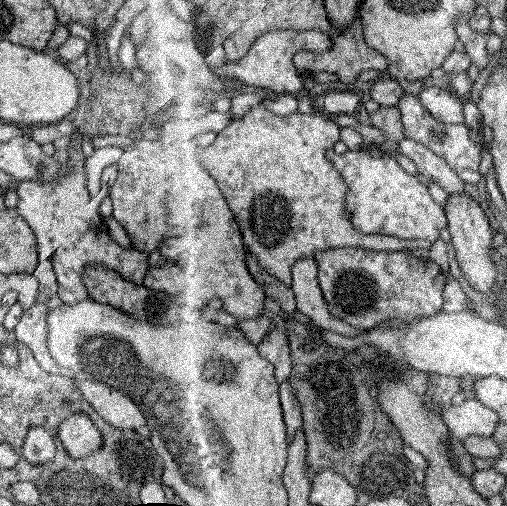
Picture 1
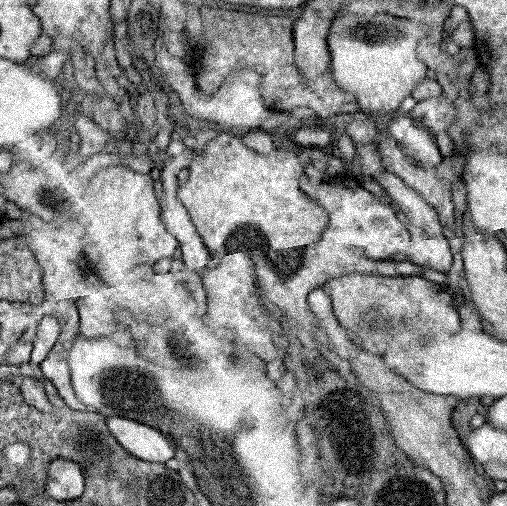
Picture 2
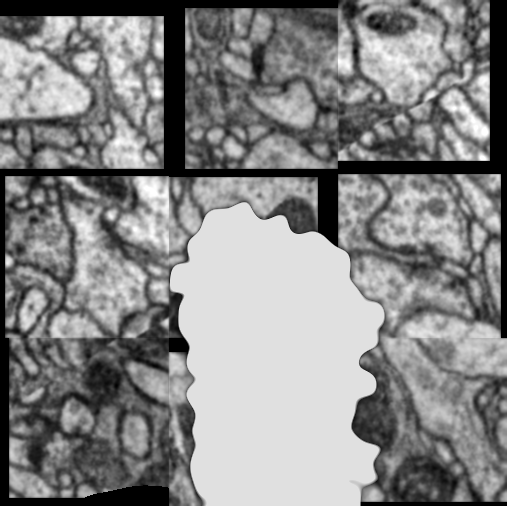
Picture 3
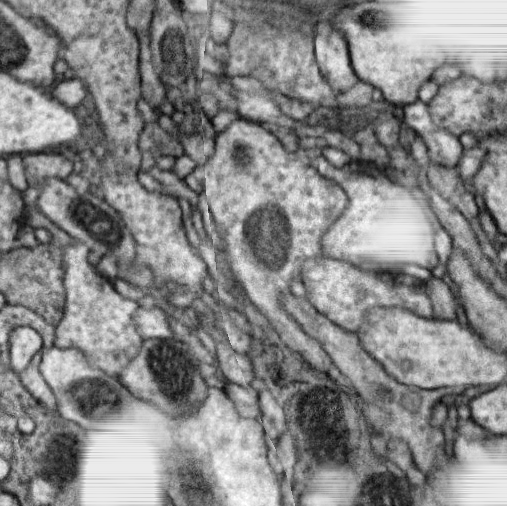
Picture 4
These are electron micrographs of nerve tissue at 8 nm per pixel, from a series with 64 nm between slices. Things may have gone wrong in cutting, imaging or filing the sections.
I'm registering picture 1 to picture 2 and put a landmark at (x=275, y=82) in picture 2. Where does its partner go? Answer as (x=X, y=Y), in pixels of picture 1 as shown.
(x=304, y=47)

